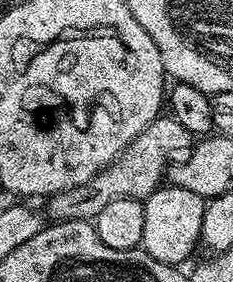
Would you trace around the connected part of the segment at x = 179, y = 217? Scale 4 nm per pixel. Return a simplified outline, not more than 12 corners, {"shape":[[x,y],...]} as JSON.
{"shape":[[163,185],[144,202],[141,250],[182,265],[207,200]]}

